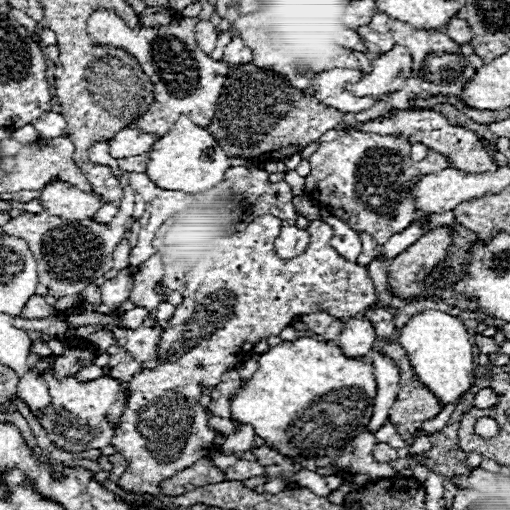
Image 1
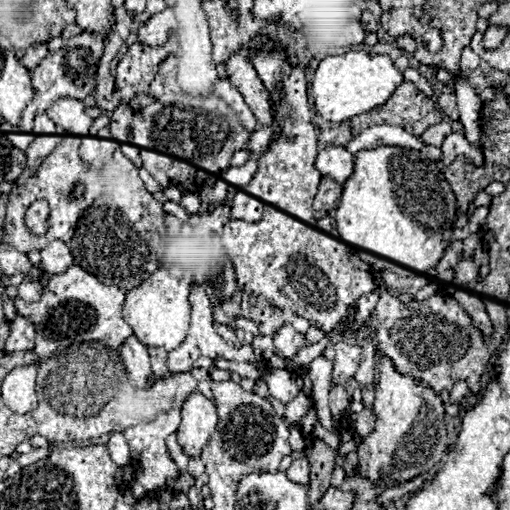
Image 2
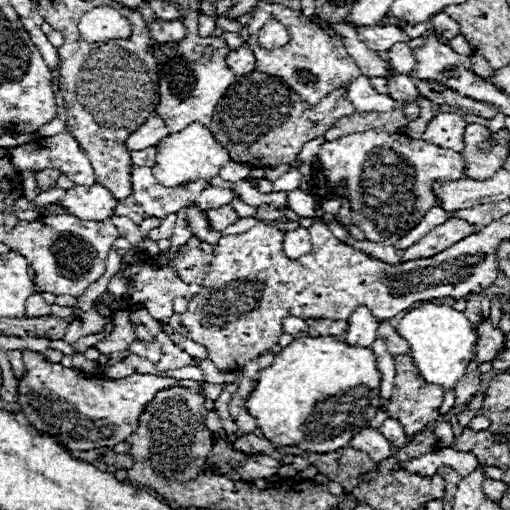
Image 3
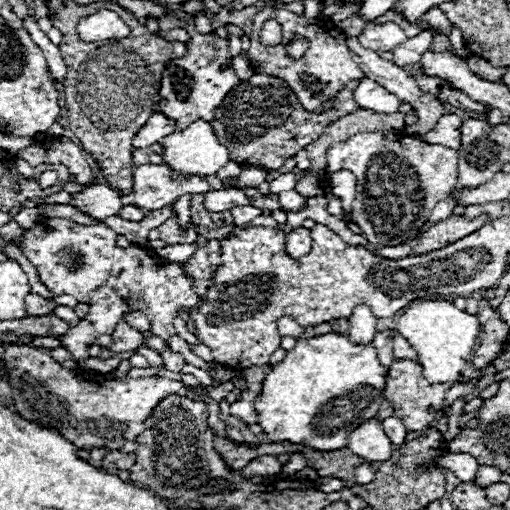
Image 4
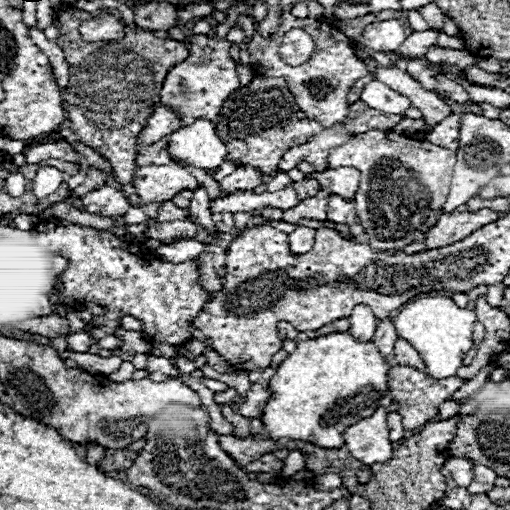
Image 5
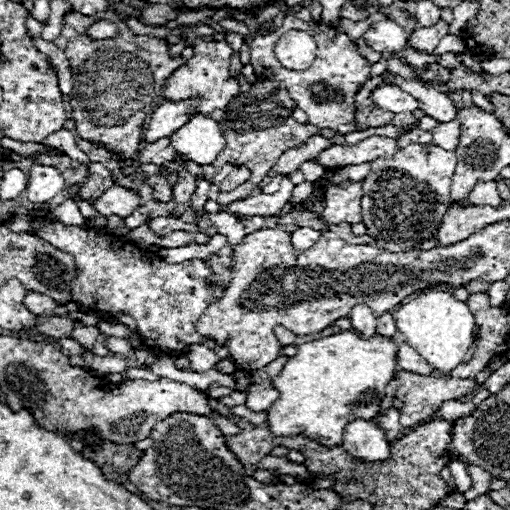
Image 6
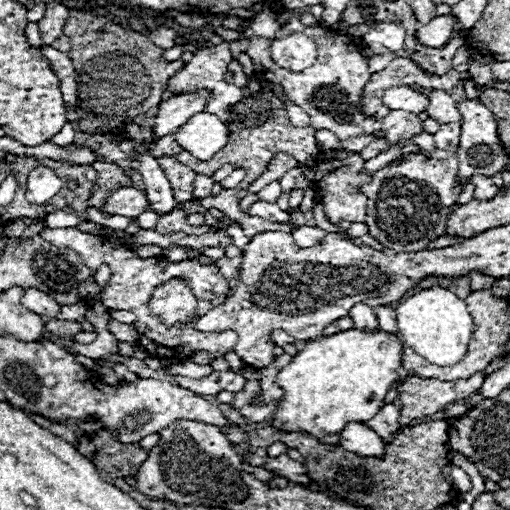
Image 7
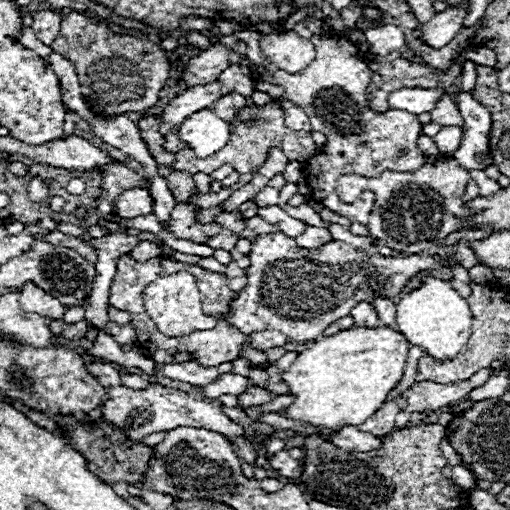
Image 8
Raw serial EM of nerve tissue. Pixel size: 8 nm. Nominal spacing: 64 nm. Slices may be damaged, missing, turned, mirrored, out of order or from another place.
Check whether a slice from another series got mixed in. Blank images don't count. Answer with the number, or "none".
none

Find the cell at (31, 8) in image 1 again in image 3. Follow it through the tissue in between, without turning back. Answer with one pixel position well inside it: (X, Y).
(19, 0)

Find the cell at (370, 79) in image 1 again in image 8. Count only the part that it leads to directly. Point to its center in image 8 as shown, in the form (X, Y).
(440, 31)

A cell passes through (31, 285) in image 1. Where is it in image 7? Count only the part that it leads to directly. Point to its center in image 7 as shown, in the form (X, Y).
(8, 314)

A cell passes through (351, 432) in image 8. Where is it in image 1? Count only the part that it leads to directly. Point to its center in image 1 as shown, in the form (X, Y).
(386, 454)

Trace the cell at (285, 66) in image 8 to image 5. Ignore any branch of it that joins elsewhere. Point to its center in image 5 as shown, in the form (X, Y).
(298, 46)

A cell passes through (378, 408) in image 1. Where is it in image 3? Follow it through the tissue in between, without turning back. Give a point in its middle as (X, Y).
(385, 362)

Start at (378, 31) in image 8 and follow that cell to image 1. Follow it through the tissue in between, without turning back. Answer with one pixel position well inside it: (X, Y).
(376, 43)

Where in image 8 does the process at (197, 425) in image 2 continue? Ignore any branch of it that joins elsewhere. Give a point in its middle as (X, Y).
(134, 203)

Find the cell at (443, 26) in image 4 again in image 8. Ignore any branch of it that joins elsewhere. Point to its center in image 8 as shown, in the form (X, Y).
(423, 6)

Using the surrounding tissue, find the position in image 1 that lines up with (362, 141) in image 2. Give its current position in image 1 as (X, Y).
(381, 359)

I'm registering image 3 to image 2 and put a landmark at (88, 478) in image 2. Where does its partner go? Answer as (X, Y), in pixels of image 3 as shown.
(20, 96)

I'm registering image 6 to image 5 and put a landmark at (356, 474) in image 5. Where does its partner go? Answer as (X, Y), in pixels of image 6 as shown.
(356, 474)

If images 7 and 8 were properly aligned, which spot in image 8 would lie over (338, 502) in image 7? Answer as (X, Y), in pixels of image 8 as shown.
(338, 502)

